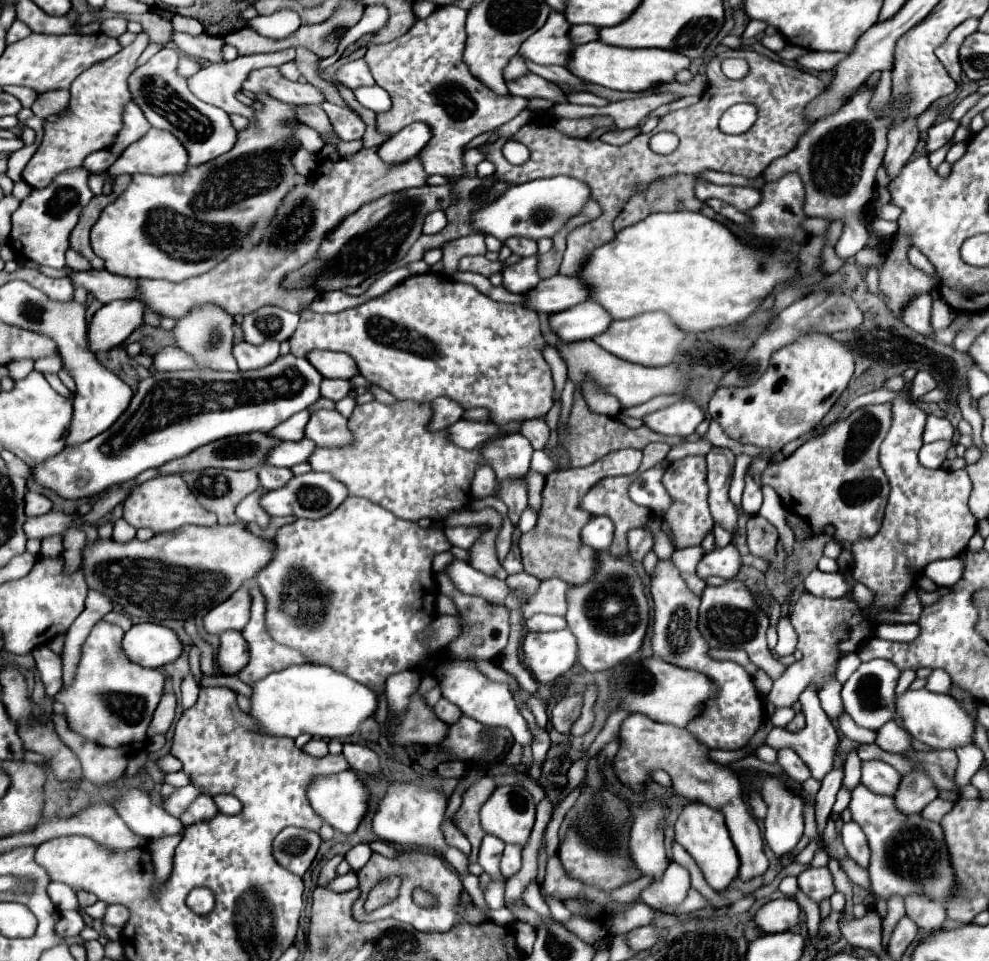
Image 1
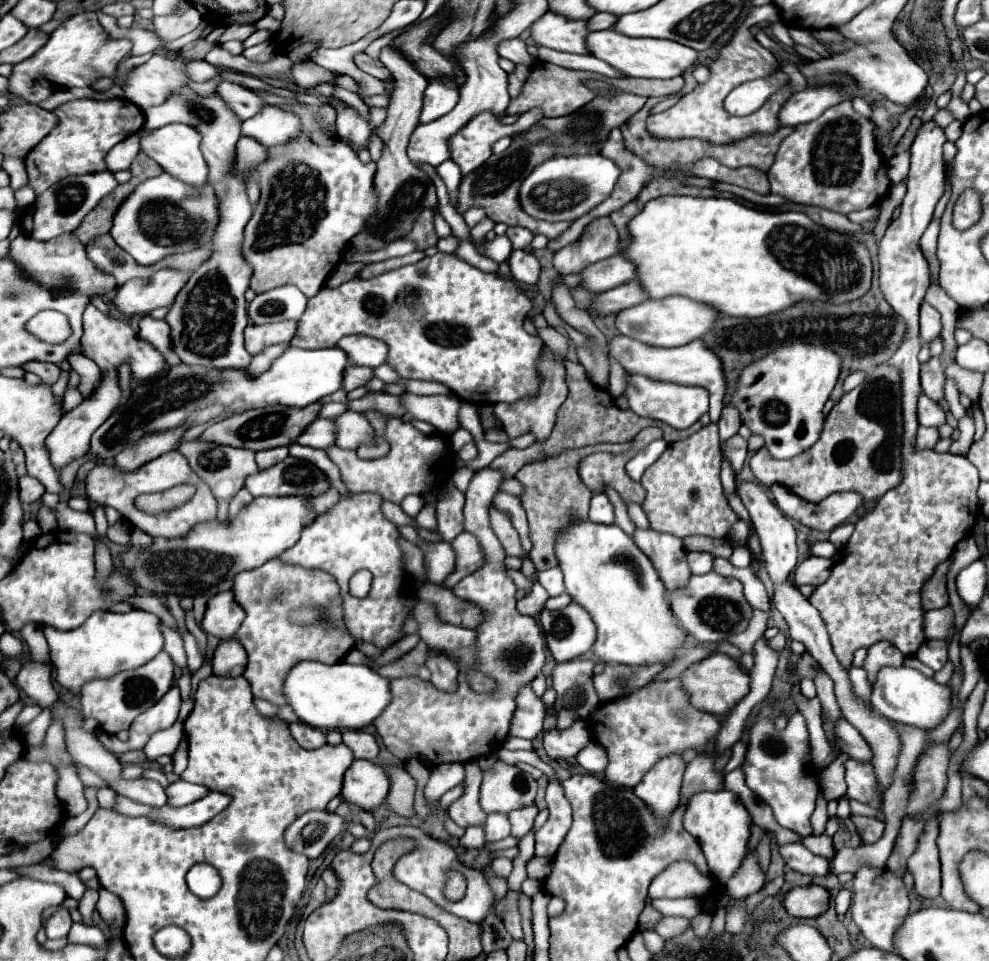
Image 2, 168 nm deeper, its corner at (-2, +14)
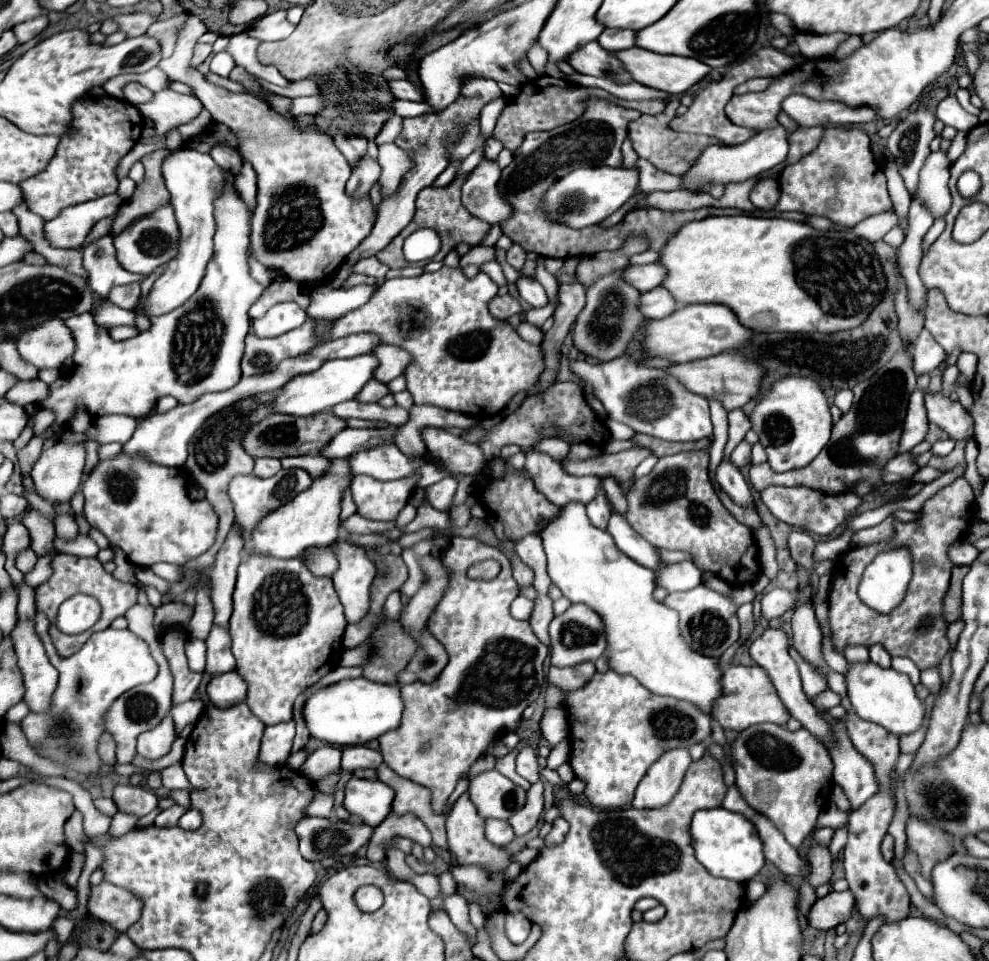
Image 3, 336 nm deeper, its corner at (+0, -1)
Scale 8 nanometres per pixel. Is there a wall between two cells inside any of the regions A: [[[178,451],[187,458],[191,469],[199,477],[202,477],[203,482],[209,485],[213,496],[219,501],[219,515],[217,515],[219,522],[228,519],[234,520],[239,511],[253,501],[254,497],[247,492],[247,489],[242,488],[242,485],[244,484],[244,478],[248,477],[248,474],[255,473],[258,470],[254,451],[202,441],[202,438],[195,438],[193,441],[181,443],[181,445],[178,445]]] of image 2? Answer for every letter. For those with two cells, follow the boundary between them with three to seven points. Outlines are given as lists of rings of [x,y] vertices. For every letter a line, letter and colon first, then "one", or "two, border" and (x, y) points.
A: two, border (241, 487), (228, 504), (227, 516), (229, 518)

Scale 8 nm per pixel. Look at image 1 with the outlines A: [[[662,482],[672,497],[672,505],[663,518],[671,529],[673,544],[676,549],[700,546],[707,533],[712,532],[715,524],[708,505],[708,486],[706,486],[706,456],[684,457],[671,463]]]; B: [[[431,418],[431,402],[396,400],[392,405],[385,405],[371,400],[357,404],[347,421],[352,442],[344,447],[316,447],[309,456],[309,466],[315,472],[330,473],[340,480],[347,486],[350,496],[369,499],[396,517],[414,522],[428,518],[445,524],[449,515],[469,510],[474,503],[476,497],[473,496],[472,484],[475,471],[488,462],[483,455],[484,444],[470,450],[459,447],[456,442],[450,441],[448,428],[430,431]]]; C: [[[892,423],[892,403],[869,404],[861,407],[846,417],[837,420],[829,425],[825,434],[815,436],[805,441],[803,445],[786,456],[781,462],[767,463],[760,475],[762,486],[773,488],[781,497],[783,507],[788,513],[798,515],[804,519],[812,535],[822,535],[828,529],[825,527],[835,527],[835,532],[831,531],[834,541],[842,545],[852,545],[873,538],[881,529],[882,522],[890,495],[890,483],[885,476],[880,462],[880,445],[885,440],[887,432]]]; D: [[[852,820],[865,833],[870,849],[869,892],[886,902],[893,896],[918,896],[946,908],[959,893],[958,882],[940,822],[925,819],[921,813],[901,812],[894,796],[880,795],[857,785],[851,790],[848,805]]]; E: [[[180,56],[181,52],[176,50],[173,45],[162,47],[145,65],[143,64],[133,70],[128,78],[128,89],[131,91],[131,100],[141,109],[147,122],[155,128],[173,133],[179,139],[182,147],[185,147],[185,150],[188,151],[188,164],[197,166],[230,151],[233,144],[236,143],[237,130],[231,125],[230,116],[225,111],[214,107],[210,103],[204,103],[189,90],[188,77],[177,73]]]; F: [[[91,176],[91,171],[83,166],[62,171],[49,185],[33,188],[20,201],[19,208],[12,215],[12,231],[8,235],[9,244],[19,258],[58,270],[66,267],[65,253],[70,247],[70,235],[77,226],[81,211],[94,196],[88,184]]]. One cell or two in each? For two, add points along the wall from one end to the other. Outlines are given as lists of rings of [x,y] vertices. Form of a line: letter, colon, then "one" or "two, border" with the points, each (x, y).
A: one
B: one
C: one
D: one
E: one
F: one

